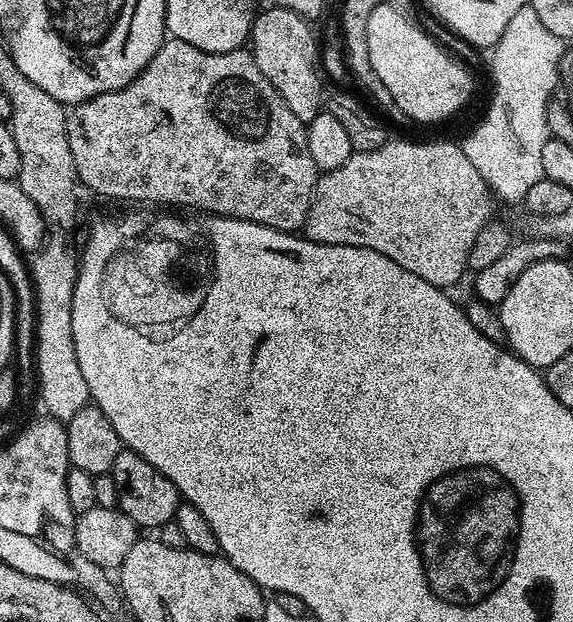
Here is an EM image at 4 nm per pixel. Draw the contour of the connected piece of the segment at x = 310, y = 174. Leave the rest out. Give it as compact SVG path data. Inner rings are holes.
M170 37L163 40L148 67L144 67L142 74L132 79L132 83L128 83L123 89L101 93L92 99L82 101L67 112L66 119L68 147L72 151L78 180L83 186L86 184L92 192L99 193L102 197L111 197L114 201L147 201L150 205L183 205L186 209L203 209L203 214L206 215L235 217L285 233L301 230L306 224L310 204L314 198L314 189L318 186L320 176L320 171L316 163L312 163L312 155L308 152L306 125L300 119L296 119L292 111L288 111L288 103L284 103L276 87L272 87L272 83L264 79L249 48L209 53L200 51L200 47L192 47L192 43L184 43L180 39Z

